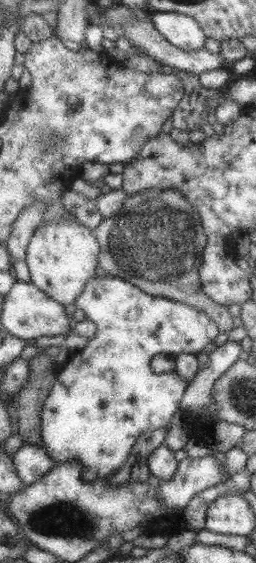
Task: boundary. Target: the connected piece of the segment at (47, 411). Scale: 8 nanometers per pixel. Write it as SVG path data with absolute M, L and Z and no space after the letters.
M105 275L104 277L94 277L86 285L82 293L75 299L73 305L83 311L85 317L96 325L96 332L93 338L88 338L86 345L79 350L70 353L64 365L58 370L57 386L51 390L42 412L42 434L47 451L58 463L73 460L78 461L88 472L88 476L104 478L113 475L117 469L121 468L130 452L131 446L140 433L147 430L163 429L169 426L173 414L179 409L181 398L183 397L187 382L173 369L167 373L153 373L150 368L150 359L155 354L184 354L201 352L205 345L213 342L218 334L216 323L202 311L165 297L153 297L151 294L141 291L135 285L127 283L122 278Z

